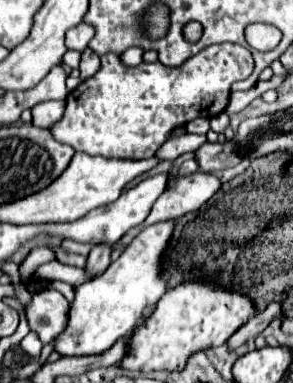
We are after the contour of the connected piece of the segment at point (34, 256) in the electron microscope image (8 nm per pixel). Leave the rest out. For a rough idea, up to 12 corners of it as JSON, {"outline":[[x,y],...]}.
{"outline":[[34,247],[18,267],[20,279],[32,277],[54,259],[46,247]]}

